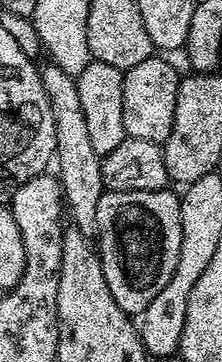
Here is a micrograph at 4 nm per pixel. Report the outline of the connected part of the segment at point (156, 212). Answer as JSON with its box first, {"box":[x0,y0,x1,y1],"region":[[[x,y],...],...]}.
{"box":[97,188,181,315],"region":[[[170,188],[153,191],[104,191],[101,203],[97,203],[97,252],[103,270],[105,283],[109,283],[109,291],[113,291],[113,299],[117,299],[117,307],[129,315],[141,315],[153,298],[161,295],[161,287],[169,283],[169,275],[173,275],[173,267],[177,267],[177,259],[181,255],[181,207],[180,194],[171,193]]]}

